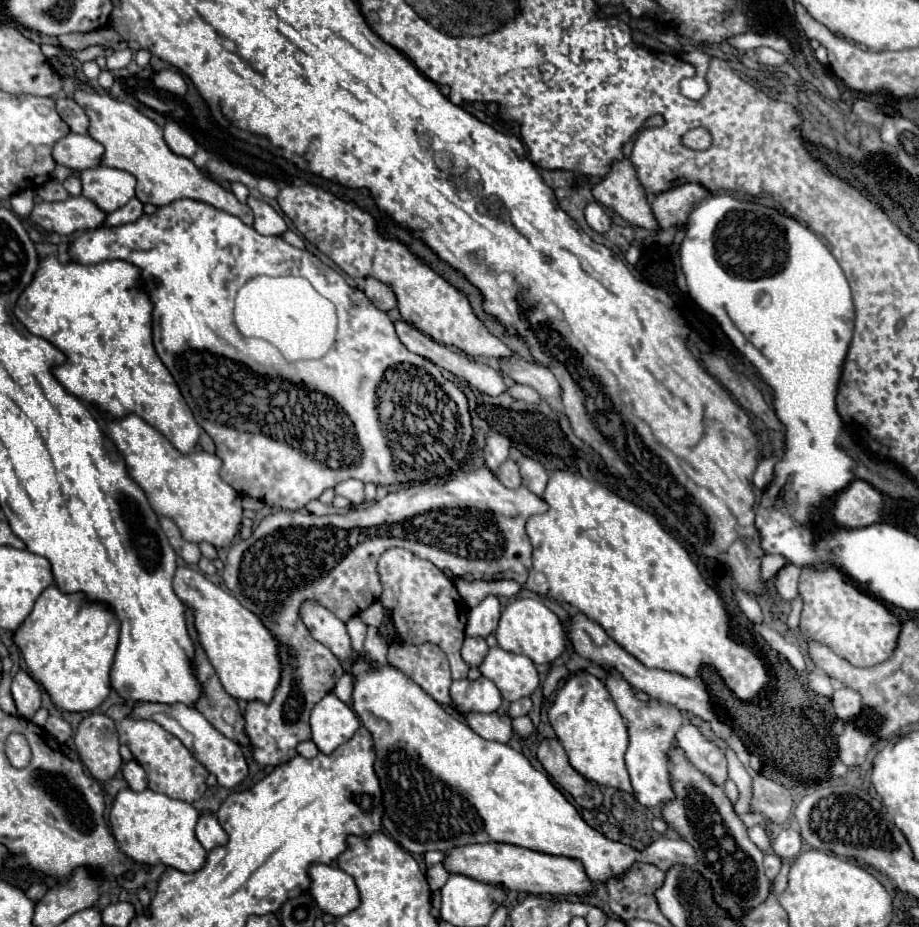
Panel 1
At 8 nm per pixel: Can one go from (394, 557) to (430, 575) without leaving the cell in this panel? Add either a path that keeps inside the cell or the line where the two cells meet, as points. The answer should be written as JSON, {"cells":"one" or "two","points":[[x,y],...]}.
{"cells":"one","points":[[413,569],[429,573]]}

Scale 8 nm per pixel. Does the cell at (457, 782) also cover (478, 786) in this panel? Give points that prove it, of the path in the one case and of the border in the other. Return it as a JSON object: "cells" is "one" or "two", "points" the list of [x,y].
{"cells":"one","points":[[468,781]]}

